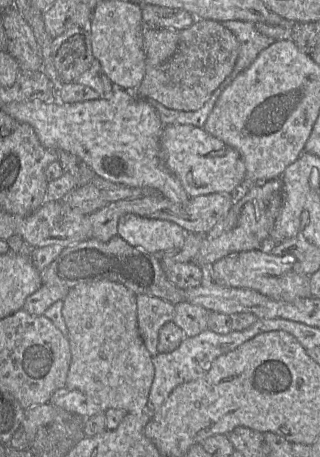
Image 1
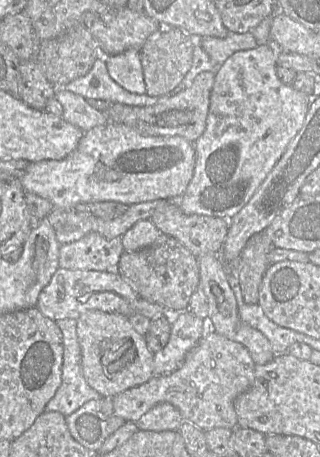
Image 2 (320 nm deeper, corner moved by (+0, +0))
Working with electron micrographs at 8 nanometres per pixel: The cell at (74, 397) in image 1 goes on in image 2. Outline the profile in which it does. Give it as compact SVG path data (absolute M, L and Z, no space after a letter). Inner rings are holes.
M209 329L176 370L153 376L147 382L117 394L112 398L113 410L115 415L126 422L136 422L156 404L169 402L179 410L184 421L194 424L203 431L218 427L235 430L238 424L234 401L251 386L255 365L245 346Z

